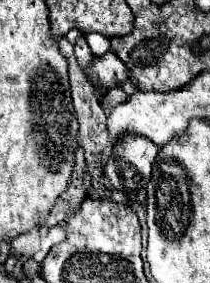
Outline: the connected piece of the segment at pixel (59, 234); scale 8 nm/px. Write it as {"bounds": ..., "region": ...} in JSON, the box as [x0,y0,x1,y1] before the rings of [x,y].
{"bounds":[33,226,65,262],"region":[[[53,226],[51,230],[49,230],[49,234],[45,236],[45,238],[41,238],[41,246],[39,246],[39,250],[33,254],[33,258],[37,260],[37,262],[43,262],[43,258],[47,256],[47,252],[49,252],[49,248],[53,246],[53,244],[57,244],[57,242],[63,242],[65,240],[65,226]]]}

